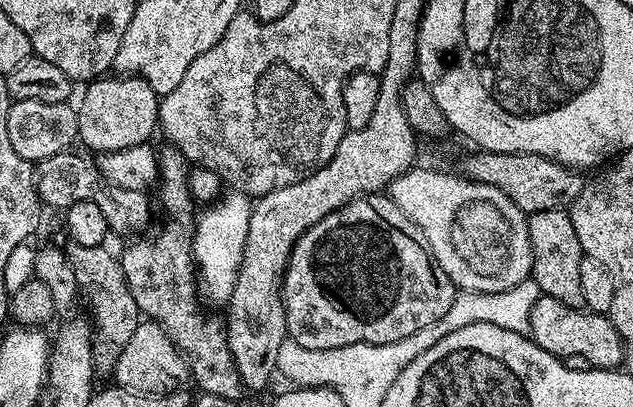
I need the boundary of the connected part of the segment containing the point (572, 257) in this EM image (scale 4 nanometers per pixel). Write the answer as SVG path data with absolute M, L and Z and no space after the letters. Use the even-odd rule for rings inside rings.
M568 210L534 211L528 216L528 220L533 254L531 278L539 285L542 295L555 297L555 301L563 301L563 305L584 308L583 288L579 281L579 265L583 252L579 245L579 237L575 237L575 225L571 225Z

